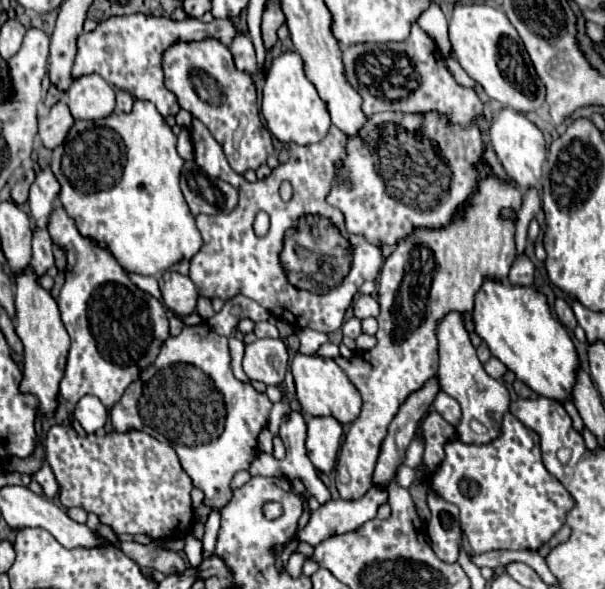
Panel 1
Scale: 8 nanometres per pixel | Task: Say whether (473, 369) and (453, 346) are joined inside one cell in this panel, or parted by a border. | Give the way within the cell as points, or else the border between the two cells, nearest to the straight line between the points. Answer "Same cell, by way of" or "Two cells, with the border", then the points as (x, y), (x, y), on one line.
Same cell, by way of (466, 367)

